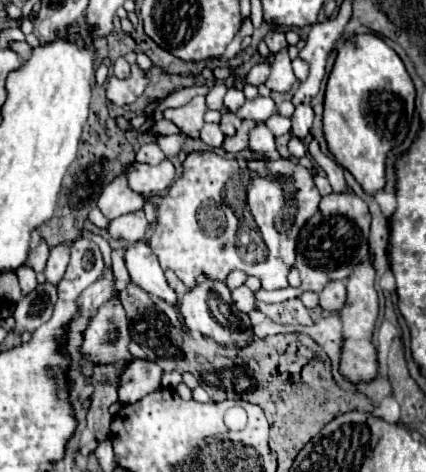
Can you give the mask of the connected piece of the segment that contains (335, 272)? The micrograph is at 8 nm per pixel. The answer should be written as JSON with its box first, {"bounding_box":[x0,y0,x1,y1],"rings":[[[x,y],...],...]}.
{"bounding_box":[296,192,370,292],"rings":[[[332,192],[324,196],[318,216],[312,216],[312,220],[308,220],[308,224],[302,228],[296,248],[296,268],[300,270],[302,290],[322,292],[326,282],[346,280],[350,270],[354,270],[358,262],[364,262],[370,256],[368,232],[370,212],[362,198],[358,198],[354,192]]]}

